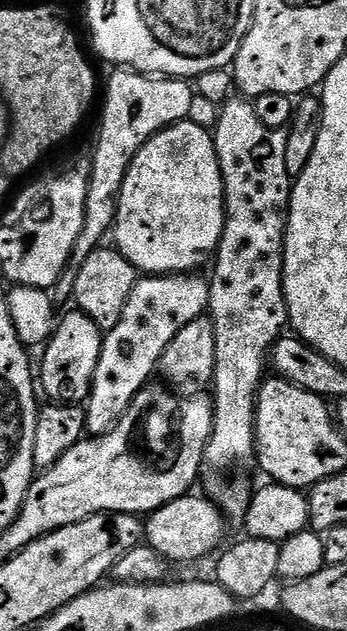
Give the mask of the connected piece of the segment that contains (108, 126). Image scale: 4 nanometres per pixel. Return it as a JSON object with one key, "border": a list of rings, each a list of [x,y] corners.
{"border":[[[116,70],[108,80],[108,93],[104,96],[104,113],[100,116],[100,137],[96,140],[96,153],[92,156],[92,176],[87,177],[88,197],[86,198],[86,214],[82,234],[78,234],[78,242],[72,251],[72,264],[79,266],[86,262],[86,258],[98,246],[98,238],[107,228],[116,223],[116,208],[120,204],[122,182],[130,170],[130,162],[138,154],[138,150],[154,134],[158,134],[171,124],[178,124],[188,119],[190,102],[194,95],[194,88],[184,78],[153,78],[143,72],[131,70]]]}

